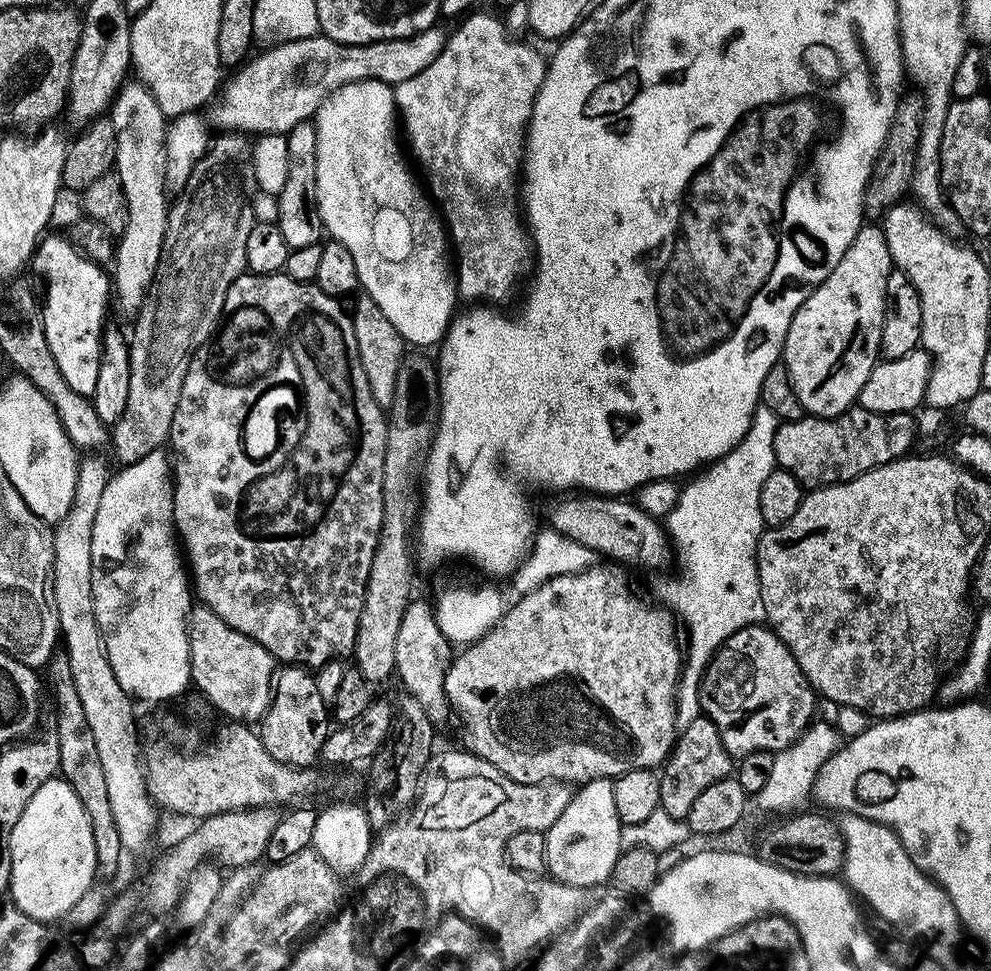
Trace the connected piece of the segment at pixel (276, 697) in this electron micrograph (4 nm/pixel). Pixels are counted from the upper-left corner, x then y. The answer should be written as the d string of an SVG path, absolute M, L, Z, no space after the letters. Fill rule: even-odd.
M284 666L274 681L272 702L258 724L258 735L266 754L295 768L317 763L320 750L330 731L330 708L318 692L315 675L303 666Z

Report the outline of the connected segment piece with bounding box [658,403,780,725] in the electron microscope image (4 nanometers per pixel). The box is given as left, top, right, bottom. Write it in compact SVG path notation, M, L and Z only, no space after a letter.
M758 404L755 414L752 415L752 424L748 427L747 434L743 436L742 442L734 447L720 460L715 460L707 465L700 473L697 473L687 486L684 486L679 491L679 496L676 505L671 510L669 515L664 520L664 526L673 544L675 553L678 552L680 564L685 572L682 578L674 580L672 578L664 578L658 584L658 594L661 598L659 600L665 607L668 607L682 622L686 622L688 630L688 644L686 640L686 653L684 656L684 667L681 671L681 680L678 685L678 720L681 725L689 724L696 716L701 715L700 710L700 678L705 669L708 668L709 661L712 660L712 655L717 648L723 647L729 636L736 633L738 630L747 625L763 623L767 616L765 614L765 606L762 605L760 579L758 578L757 570L757 542L760 540L761 534L766 530L764 519L762 518L761 510L761 490L763 482L776 470L777 462L774 454L774 434L777 432L777 426L780 423L780 418L774 414L772 410L766 408L764 404Z

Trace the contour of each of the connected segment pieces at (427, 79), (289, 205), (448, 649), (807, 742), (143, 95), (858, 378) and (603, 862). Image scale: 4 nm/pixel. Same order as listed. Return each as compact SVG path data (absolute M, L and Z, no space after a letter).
M469 15L463 21L465 24L453 36L451 33L447 37L438 58L434 58L434 62L430 62L426 70L414 74L414 78L406 78L406 82L395 85L394 95L398 116L402 121L402 132L404 128L405 134L408 135L408 144L412 147L412 152L416 155L421 170L428 175L428 180L432 183L430 196L442 213L442 220L446 225L451 247L454 249L454 280L458 285L459 299L461 301L472 300L468 302L496 302L492 300L502 300L511 294L512 287L515 286L516 279L519 278L520 271L524 268L524 263L527 260L529 263L530 260L530 233L522 219L522 204L518 199L518 177L521 175L522 161L526 155L528 121L532 119L532 107L544 81L546 60L545 57L540 57L530 45L523 44L520 40L511 40L508 37L511 36L509 31L497 17L495 20L492 16L471 16Z
M305 122L294 126L286 133L288 138L288 170L286 186L282 186L280 195L275 197L276 216L274 222L282 230L289 249L319 244L322 240L322 225L318 210L318 134L316 125Z
M420 600L410 602L403 607L396 636L395 673L400 676L404 690L415 697L434 722L440 722L448 711L447 696L444 695L445 676L452 665L454 648L442 635L433 607Z
M819 720L809 724L807 730L789 748L775 753L769 777L763 783L762 790L758 790L754 796L754 804L757 804L762 811L780 812L783 808L799 809L801 807L799 804L813 791L820 767L836 755L838 749L836 732L826 721Z
M128 82L121 87L112 101L110 119L116 131L115 175L120 178L124 191L124 228L119 233L116 246L116 259L112 263L112 288L121 312L134 318L144 304L147 291L155 280L157 262L160 260L161 246L164 244L165 231L168 229L168 209L170 196L166 191L167 146L165 144L166 117L158 106L154 94L142 82Z
M861 227L860 233L834 266L834 270L802 302L794 314L784 339L782 363L788 372L794 394L801 409L810 416L840 416L860 399L862 386L870 378L870 370L880 356L880 335L884 325L884 306L888 295L888 275L894 271L892 255L884 237L883 227Z
M590 780L575 789L572 800L546 831L547 875L557 884L595 888L611 877L614 862L621 854L618 810L614 810L612 780Z

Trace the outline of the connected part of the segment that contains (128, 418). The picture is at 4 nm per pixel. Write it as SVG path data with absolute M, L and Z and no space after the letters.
M134 378L134 382L130 382L129 384L129 394L127 395L126 408L122 412L122 416L118 418L115 424L111 425L110 428L110 449L112 448L112 452L114 455L120 459L119 463L121 465L125 464L133 464L134 462L142 462L142 458L146 458L146 454L150 454L151 452L161 451L168 444L168 435L172 432L172 423L174 422L174 410L178 406L178 398L182 394L182 382L184 380L166 380L164 384L160 384L160 386L144 386L142 382L140 384L136 384L136 378Z

